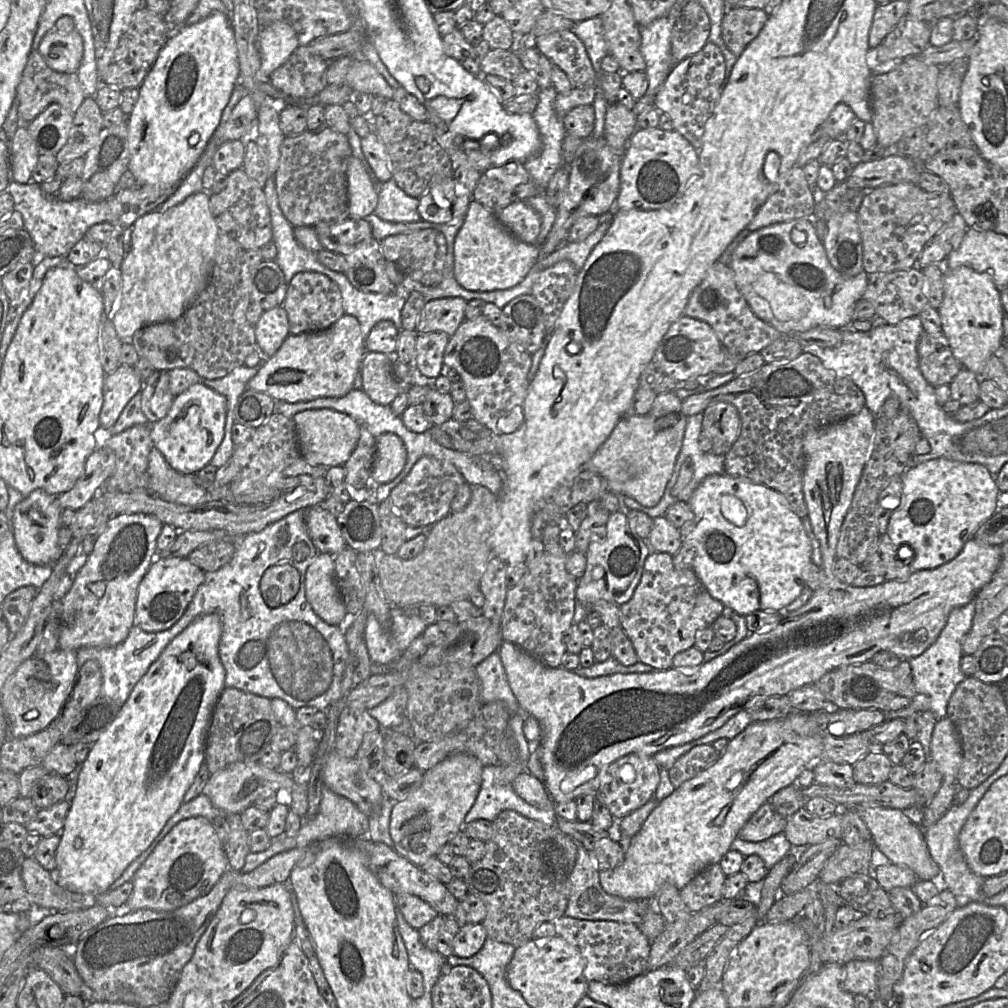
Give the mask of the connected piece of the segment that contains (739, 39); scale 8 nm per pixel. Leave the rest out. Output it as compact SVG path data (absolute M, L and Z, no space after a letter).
M728 9L722 21L722 38L727 48L739 57L758 36L769 17L764 9Z

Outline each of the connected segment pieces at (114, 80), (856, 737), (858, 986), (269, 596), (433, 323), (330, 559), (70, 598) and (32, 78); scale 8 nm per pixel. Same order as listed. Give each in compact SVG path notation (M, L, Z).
M128 60L113 62L104 71L101 85L115 87L120 91L139 88L149 70L149 68L137 67Z
M871 728L842 737L825 736L820 760L853 765L871 752L872 744Z
M851 960L845 964L842 989L853 995L862 994L871 1002L879 995L876 960Z
M290 564L273 565L263 574L260 592L266 605L277 608L291 601L299 590L300 574Z
M446 297L427 301L416 323L417 334L444 332L452 336L465 321L467 301L460 297Z
M319 553L305 576L306 598L313 611L327 624L338 625L346 608L335 581L334 556Z
M144 513L113 515L97 536L93 551L78 571L70 590L59 600L53 600L49 620L59 628L58 646L62 650L77 651L84 647L113 647L122 643L135 625L136 600L139 585L154 561L157 538L163 522Z
M31 50L28 61L16 88L18 114L23 122L30 123L51 104L59 104L75 114L87 98L77 73L62 73L48 67L39 50Z

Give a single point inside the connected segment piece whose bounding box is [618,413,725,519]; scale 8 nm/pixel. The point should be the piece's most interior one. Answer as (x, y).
(693, 465)

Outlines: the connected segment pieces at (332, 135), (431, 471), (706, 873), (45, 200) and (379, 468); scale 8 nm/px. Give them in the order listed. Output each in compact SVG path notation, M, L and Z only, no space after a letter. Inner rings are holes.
M329 126L320 132L304 131L296 137L285 137L280 148L279 166L274 175L281 211L293 226L314 227L321 221L341 222L348 218L347 159L352 155L346 135Z
M431 456L421 457L408 475L390 492L394 508L408 527L434 525L450 514L451 501L465 481L462 474L448 461Z
M720 863L709 865L680 890L681 898L690 911L700 911L723 898L726 878Z
M11 181L3 192L8 192L12 196L14 210L21 213L23 229L29 233L36 254L44 257L66 256L73 246L85 236L90 227L108 221L107 201L93 203L81 198L61 201L54 195L44 194L40 185L34 182L20 184Z
M384 433L376 439L376 454L370 480L373 485L385 484L396 478L407 461L403 440L394 433Z

